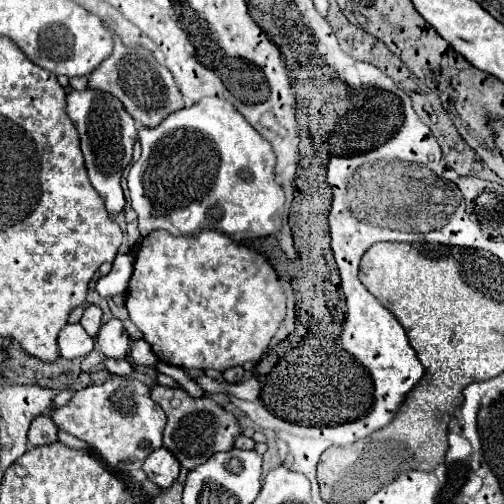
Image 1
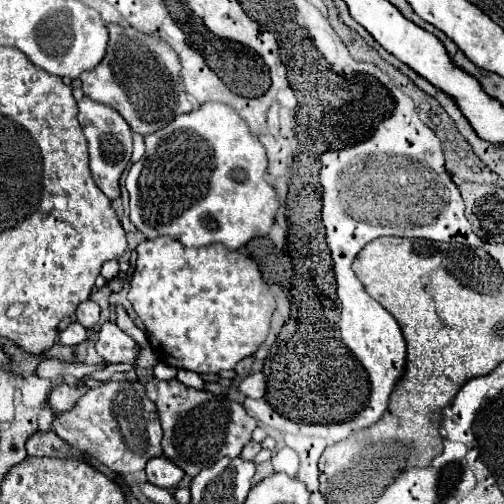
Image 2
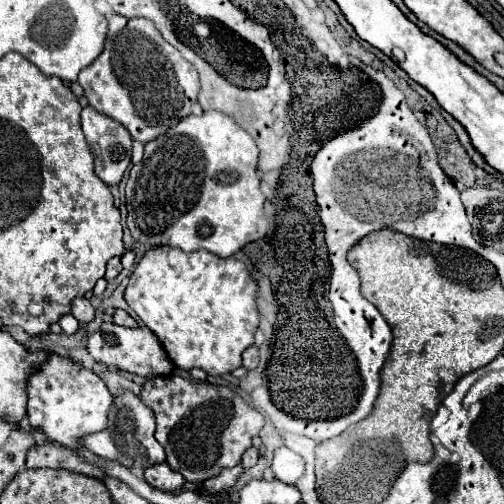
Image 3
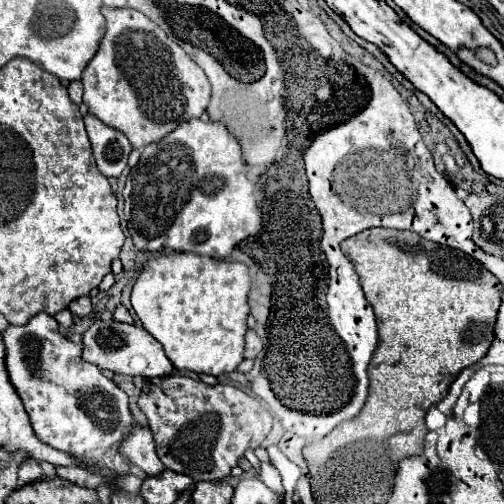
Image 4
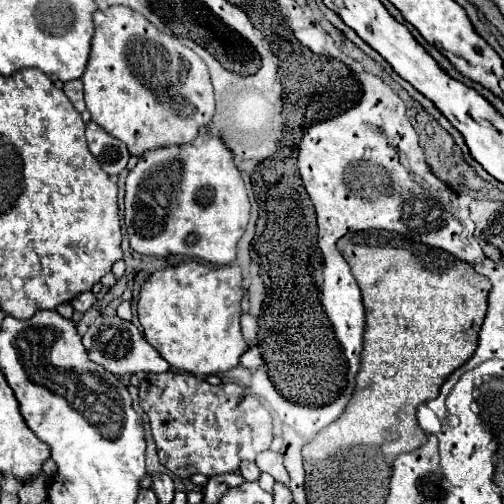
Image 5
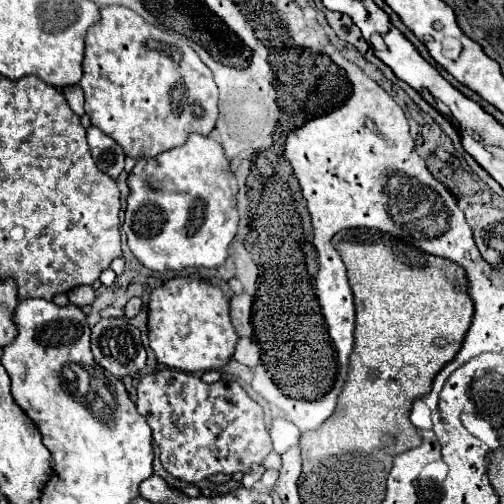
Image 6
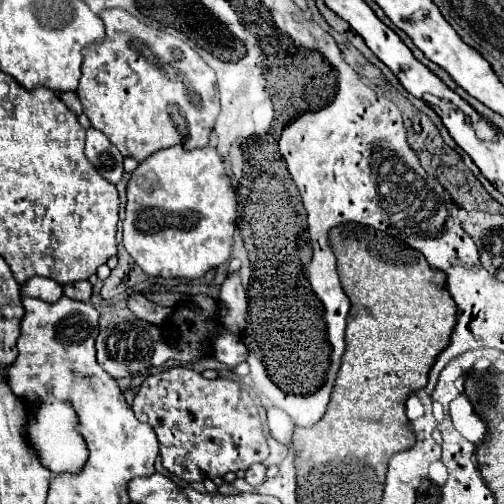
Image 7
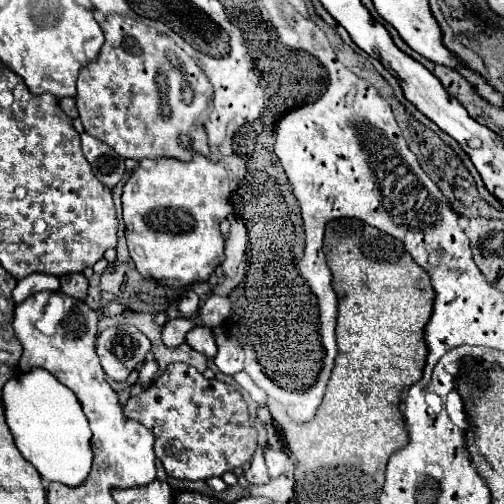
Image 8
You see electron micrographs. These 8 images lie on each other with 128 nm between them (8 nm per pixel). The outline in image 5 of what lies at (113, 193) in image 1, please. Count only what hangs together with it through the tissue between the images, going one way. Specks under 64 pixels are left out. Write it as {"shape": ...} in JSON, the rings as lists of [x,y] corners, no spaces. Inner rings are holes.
{"shape":[[[92,120],[86,124],[86,140],[92,156],[98,160],[100,168],[106,174],[120,174],[126,168],[130,152],[126,144],[114,136],[110,136],[104,128],[94,124]]]}

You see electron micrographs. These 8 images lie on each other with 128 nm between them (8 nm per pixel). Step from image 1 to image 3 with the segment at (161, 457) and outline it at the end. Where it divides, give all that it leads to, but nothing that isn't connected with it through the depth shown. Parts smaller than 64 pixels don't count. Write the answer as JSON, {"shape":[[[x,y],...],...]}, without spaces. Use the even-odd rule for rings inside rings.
{"shape":[[[160,462],[160,464],[154,464],[154,466],[148,466],[144,470],[144,476],[146,476],[146,482],[162,492],[176,492],[184,486],[184,476],[180,476],[180,472],[174,472],[166,462]]]}

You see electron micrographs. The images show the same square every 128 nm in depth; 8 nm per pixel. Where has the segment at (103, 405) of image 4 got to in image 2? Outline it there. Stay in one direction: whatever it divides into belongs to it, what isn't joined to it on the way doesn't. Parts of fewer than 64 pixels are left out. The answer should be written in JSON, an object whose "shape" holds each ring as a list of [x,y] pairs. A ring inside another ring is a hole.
{"shape":[[[62,384],[58,386],[52,394],[50,394],[50,404],[54,408],[54,412],[64,412],[68,408],[72,408],[72,404],[86,392],[86,386],[76,388],[74,384]]]}

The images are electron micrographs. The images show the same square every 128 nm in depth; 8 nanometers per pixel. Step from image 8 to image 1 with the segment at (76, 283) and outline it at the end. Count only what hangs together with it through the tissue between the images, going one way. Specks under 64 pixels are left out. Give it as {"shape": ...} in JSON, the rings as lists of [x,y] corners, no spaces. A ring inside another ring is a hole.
{"shape":[[[86,306],[80,324],[84,326],[84,330],[86,330],[92,338],[98,336],[98,330],[100,330],[100,318],[102,318],[102,310],[100,310],[98,306]]]}

